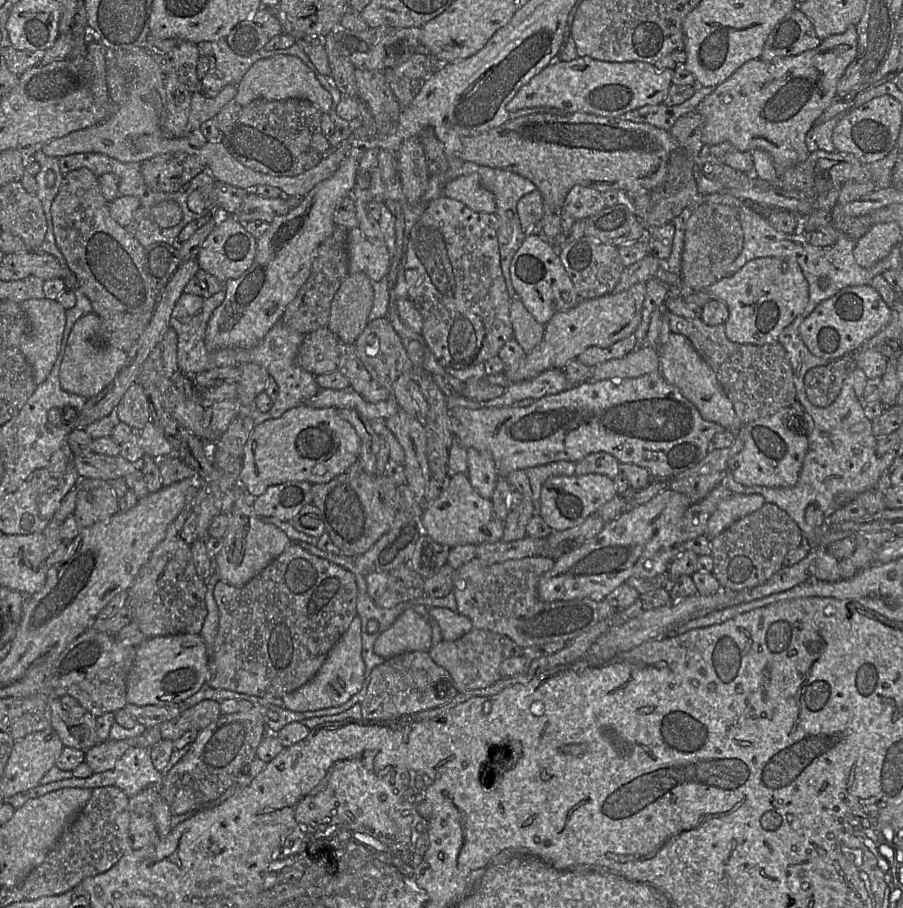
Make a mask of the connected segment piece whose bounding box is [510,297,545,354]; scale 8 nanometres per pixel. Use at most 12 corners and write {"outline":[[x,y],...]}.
{"outline":[[519,297],[511,299],[514,338],[526,354],[542,341],[545,326]]}

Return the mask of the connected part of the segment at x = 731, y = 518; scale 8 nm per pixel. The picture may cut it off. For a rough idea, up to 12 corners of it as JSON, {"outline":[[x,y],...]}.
{"outline":[[734,493],[711,515],[705,535],[715,538],[759,510],[759,494]]}

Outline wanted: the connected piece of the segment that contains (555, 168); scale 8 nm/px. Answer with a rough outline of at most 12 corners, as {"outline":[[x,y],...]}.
{"outline":[[577,112],[510,119],[462,159],[514,172],[560,233],[581,185],[623,195],[665,179],[677,142],[648,123]]}

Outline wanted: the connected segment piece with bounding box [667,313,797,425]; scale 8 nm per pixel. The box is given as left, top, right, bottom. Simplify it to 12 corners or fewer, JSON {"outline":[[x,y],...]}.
{"outline":[[667,314],[713,369],[743,425],[797,401],[779,342]]}

